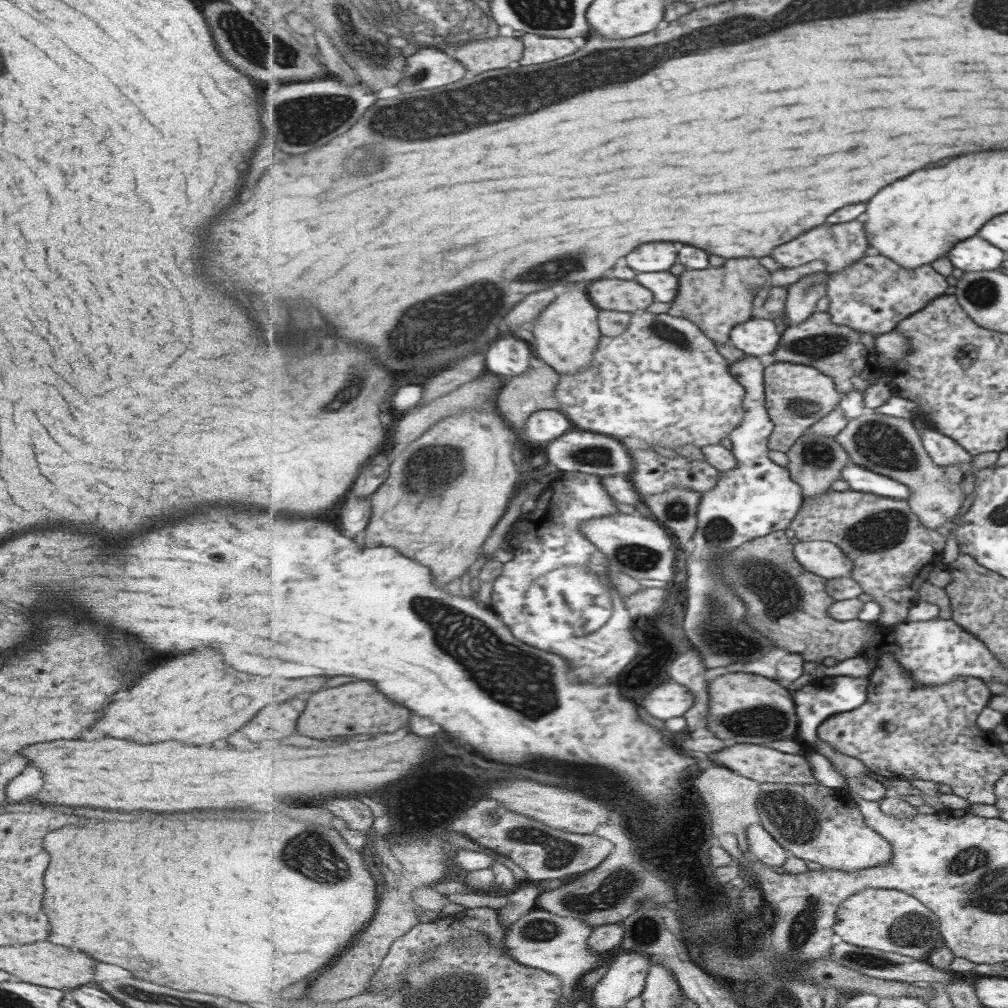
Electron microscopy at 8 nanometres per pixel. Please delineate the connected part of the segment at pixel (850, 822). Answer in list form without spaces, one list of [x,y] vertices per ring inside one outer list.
[[[819,782],[803,784],[761,783],[761,788],[761,794],[758,798],[758,811],[762,820],[761,823],[765,827],[765,830],[767,830],[767,832],[769,832],[769,834],[771,834],[771,836],[781,844],[781,846],[791,852],[791,855],[802,858],[803,860],[817,862],[823,867],[846,870],[852,873],[855,873],[857,870],[863,870],[863,868],[871,868],[871,866],[883,866],[885,862],[889,862],[889,860],[891,860],[891,856],[893,856],[893,848],[891,848],[891,844],[889,844],[881,834],[878,834],[874,828],[870,828],[865,824],[865,818],[863,818],[863,814],[861,814],[859,808],[855,805],[853,798],[847,792],[844,793],[842,789],[829,788]]]

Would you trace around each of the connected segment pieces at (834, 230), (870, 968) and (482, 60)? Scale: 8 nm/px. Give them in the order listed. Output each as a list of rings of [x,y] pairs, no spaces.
[[[863,218],[852,220],[845,224],[823,224],[805,234],[801,234],[797,240],[787,242],[779,246],[771,258],[783,268],[795,268],[803,266],[814,260],[826,263],[825,270],[829,274],[840,273],[844,268],[851,266],[870,253],[869,240],[865,234]]]
[[[843,940],[834,946],[831,958],[847,968],[860,972],[860,974],[863,974],[864,976],[885,981],[889,980],[903,983],[940,982],[947,984],[947,982],[952,979],[951,974],[943,972],[942,970],[937,970],[935,967],[931,966],[928,961],[922,961],[921,959],[899,953],[863,948],[862,946],[855,946],[854,944]]]
[[[491,17],[491,26],[485,28],[485,38],[479,42],[474,40],[467,46],[459,46],[452,55],[462,62],[470,74],[481,74],[497,68],[516,66],[525,52],[524,40],[520,37],[498,36],[499,26]]]

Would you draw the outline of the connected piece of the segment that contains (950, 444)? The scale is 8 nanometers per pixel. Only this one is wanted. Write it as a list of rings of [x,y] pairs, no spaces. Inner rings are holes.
[[[925,429],[919,432],[922,434],[926,451],[937,466],[945,468],[958,464],[961,467],[961,472],[963,472],[962,478],[968,474],[973,455],[967,454],[967,451],[963,450],[963,447],[959,446],[954,439],[941,434],[939,431]]]

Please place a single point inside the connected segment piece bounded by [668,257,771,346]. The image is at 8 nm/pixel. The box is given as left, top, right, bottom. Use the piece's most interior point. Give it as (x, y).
(717, 299)

